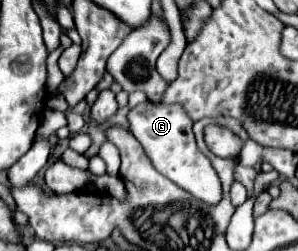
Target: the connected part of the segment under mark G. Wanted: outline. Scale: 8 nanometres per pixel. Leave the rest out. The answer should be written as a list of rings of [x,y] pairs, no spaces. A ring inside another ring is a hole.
[[[148,100],[130,108],[128,112],[130,132],[142,144],[152,164],[156,164],[156,170],[168,176],[174,184],[178,184],[186,192],[192,192],[192,196],[196,196],[198,200],[204,200],[206,204],[216,204],[222,198],[220,178],[216,176],[210,160],[198,150],[192,124],[194,122],[180,104],[164,104],[164,102],[156,104]]]

